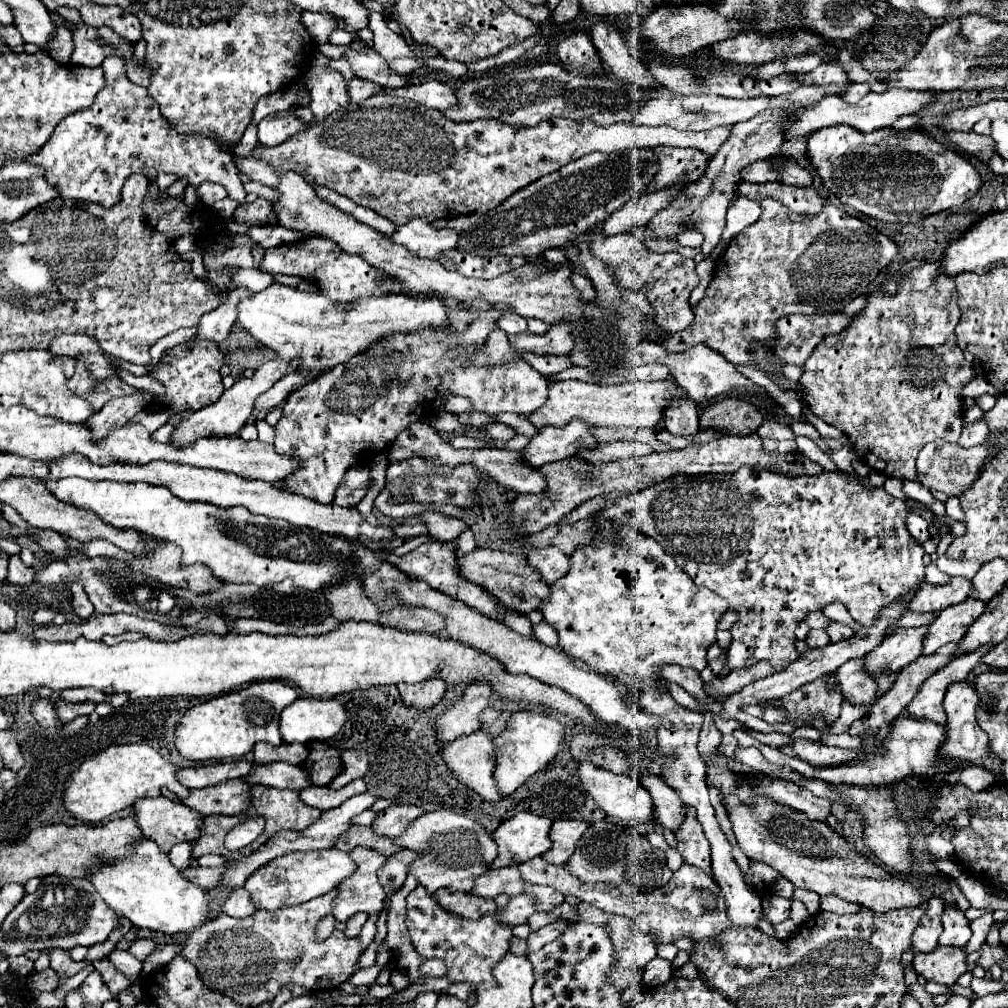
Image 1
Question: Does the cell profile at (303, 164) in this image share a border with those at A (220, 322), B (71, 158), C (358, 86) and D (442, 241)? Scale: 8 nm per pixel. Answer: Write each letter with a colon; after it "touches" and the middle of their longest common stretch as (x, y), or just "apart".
A: apart
B: touches (235, 164)
C: touches (368, 97)
D: touches (415, 218)

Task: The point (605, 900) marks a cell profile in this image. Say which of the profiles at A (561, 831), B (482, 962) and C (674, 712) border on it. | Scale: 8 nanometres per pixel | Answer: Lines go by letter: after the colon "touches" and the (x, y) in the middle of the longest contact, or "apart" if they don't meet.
A: touches (549, 862)
B: apart
C: touches (724, 900)

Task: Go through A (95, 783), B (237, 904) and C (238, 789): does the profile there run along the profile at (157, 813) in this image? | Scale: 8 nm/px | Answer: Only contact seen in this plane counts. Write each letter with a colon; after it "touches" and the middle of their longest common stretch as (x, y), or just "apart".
A: touches (147, 797)
B: apart
C: touches (193, 809)

